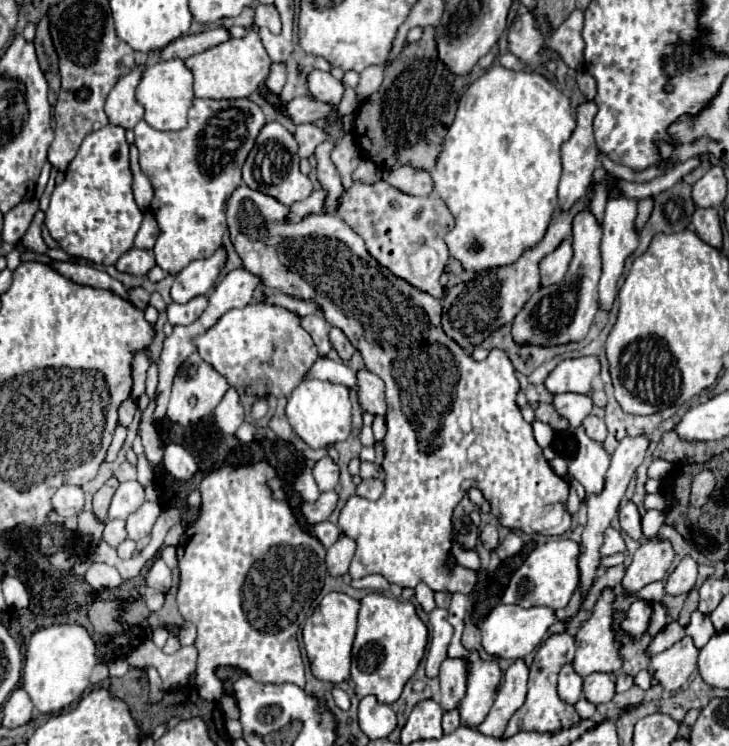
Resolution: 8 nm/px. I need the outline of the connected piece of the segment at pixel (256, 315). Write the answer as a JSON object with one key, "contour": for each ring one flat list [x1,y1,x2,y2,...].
{"contour":[[265,302,229,310,213,328,195,338,195,344,201,358,223,374,239,394,253,394,257,398,289,398,319,360,313,338,301,326,301,316]]}

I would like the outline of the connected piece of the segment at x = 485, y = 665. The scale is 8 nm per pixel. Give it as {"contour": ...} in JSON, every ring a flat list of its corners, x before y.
{"contour":[[455,636,449,646,449,658,463,658,467,664,467,696,461,700,459,712,467,726,479,726,495,700,503,676,501,666,497,660,481,660,475,650,465,648]]}

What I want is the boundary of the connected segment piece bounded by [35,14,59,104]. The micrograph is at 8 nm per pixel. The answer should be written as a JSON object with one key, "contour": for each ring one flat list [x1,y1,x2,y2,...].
{"contour":[[45,14,41,22,37,24,35,48,37,48,39,62,41,62,41,70,49,82,49,102,55,104,59,96,59,58,55,54,51,34,49,34,49,14]]}

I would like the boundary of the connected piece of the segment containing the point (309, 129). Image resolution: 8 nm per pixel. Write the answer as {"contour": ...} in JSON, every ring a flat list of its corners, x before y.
{"contour":[[301,124,295,130,295,138,299,142,299,156,309,158,315,154,315,146,319,146,319,142,327,138,327,134,323,134,323,130,315,124]]}

